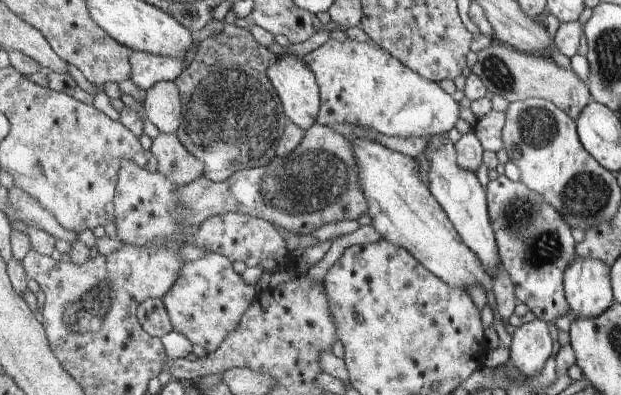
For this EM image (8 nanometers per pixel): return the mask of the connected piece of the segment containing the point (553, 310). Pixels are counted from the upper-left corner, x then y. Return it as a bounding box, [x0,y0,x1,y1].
[487,175,576,322]

